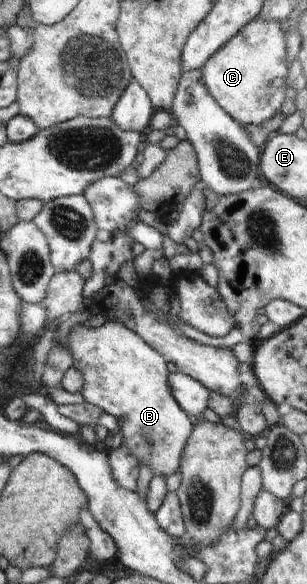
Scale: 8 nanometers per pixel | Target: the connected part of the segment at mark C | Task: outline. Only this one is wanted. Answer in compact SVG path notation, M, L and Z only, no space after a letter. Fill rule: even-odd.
M258 17L247 24L224 45L201 69L201 82L215 102L243 125L269 122L285 100L287 92L286 36L279 22L268 22Z

